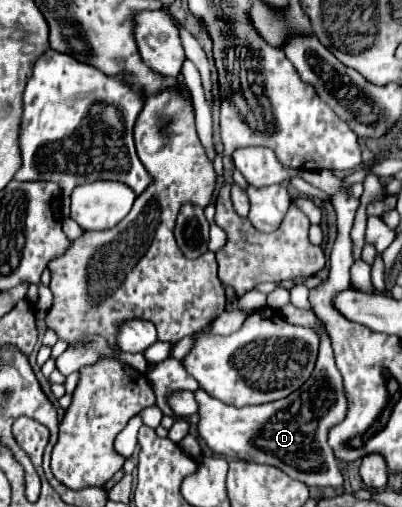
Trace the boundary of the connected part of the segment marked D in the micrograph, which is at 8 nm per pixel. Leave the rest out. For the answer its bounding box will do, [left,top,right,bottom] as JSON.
[196,335,346,487]

